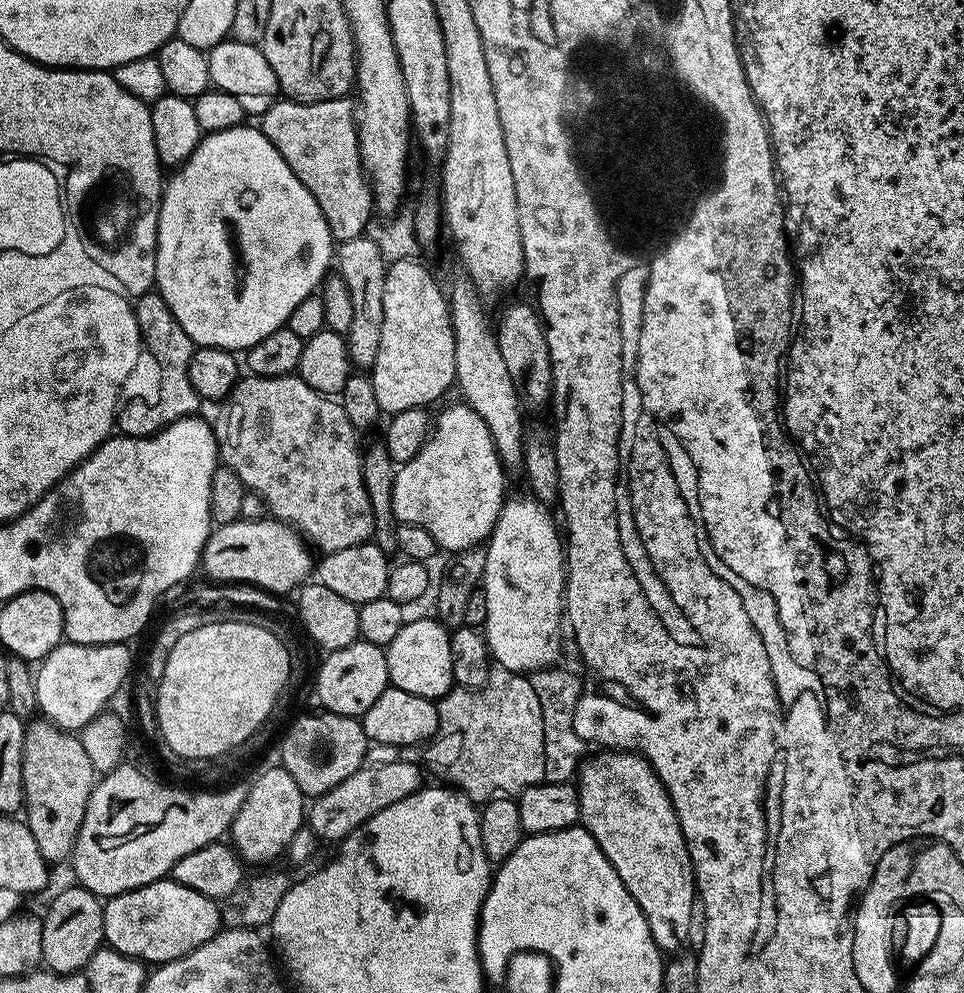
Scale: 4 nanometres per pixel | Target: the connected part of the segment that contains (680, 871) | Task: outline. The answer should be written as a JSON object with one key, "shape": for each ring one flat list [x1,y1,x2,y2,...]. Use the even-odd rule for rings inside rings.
{"shape":[[604,750,601,753,593,760,585,759,578,769,579,823,596,839,618,878,622,878,626,890,644,911,650,934,661,953,679,953,692,932,692,911,695,908,697,911,698,893,696,872,692,869,688,843,684,840,676,807,672,805,672,795,664,789,664,782,656,776,656,771,648,765,645,757,625,750]]}

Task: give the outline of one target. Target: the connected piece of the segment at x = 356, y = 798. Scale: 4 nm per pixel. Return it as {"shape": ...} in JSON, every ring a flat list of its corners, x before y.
{"shape":[[393,758,385,764,370,764,360,767,350,774,350,778,346,778,346,782,338,782,338,786,311,801,306,812,306,824,321,841,339,842,346,839,374,814,386,810,386,806,394,806,394,802,402,802,402,798,410,798,410,794,419,792,422,787,419,763]]}

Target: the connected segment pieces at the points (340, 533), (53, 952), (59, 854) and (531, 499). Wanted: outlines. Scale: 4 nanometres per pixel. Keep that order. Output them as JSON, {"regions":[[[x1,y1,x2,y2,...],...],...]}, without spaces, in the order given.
{"regions":[[[248,374,237,379,219,408,214,431,223,467,234,470,247,491,261,496,265,509,275,519,295,528,313,549,321,548,319,551,324,554,346,550,346,546,366,544,373,539,370,498,363,482,362,445,356,441,358,429,350,422,339,399,323,396,318,390,306,386,298,374]],[[73,886,64,888,52,900,48,913,42,919,42,964,47,971,68,976,71,972,82,970,90,958,99,952,105,943,103,932,103,912,105,901,90,890]],[[38,718,25,727,23,742,22,778,24,792,24,821,34,840,38,843,38,850,50,864,64,863,71,857,77,834,84,818,85,810,91,792,94,789,98,774,90,764,86,750,77,735,60,729,51,721]],[[509,495,485,547,486,564,482,591,486,598,487,620,482,626,486,646,493,661,508,672,531,674,553,667,562,646,566,601,566,550,559,528,549,514,549,507,533,495]]]}

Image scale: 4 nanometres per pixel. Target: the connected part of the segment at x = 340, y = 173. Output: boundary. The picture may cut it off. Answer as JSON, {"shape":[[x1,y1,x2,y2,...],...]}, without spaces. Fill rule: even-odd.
{"shape":[[280,98,258,120,264,137,286,158,286,166,294,170,298,182,322,206,322,214,336,242,365,235,374,217,372,186,360,158,358,112,350,101,341,98,307,104]]}

